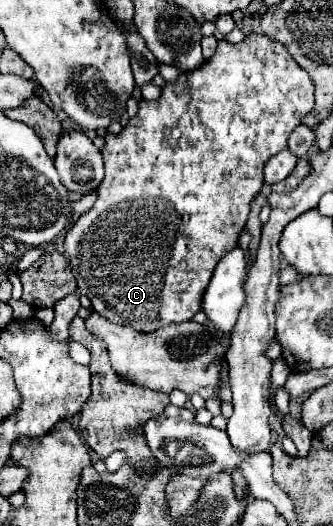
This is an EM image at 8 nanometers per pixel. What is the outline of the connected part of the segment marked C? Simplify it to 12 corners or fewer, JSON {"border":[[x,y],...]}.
{"border":[[219,41],[105,135],[81,295],[193,319],[313,109],[283,43]]}

